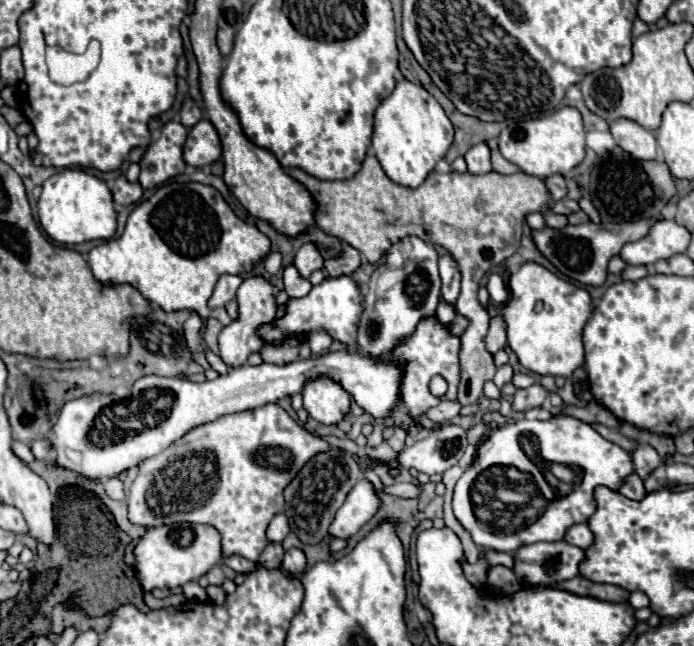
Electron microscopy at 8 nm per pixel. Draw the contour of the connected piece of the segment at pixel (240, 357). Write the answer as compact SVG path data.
M248 277L242 281L242 285L236 291L238 301L238 317L226 325L218 335L218 347L220 347L220 359L228 367L240 367L246 363L250 353L258 353L264 343L256 339L256 327L260 323L268 323L268 319L276 317L276 301L274 301L274 285L264 277Z

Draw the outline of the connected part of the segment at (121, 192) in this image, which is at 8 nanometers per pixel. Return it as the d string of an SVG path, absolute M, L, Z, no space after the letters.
M120 175L114 181L112 197L114 197L114 203L118 205L132 205L142 197L142 187L138 183L130 183L124 175Z

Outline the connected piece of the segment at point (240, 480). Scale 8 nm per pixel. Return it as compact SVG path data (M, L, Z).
M266 403L262 407L256 407L256 409L248 409L248 411L240 411L240 413L230 413L230 415L222 415L218 417L216 421L210 421L210 423L204 423L204 425L198 425L194 427L192 431L188 431L184 437L180 437L178 441L174 441L172 445L168 445L164 451L160 451L158 455L154 457L148 457L140 463L140 471L138 471L138 477L134 479L132 487L130 487L130 493L128 493L128 519L130 523L134 525L142 525L146 529L150 527L160 527L160 525L174 525L174 523L208 523L212 527L216 527L222 535L222 553L224 557L230 557L230 555L240 555L244 559L250 559L250 561L256 561L260 557L260 551L270 543L266 539L266 527L268 523L272 521L274 515L282 513L284 511L284 489L286 485L296 477L296 473L318 453L324 453L324 451L330 451L332 445L328 441L324 441L322 437L318 435L312 435L308 433L302 425L298 425L278 403Z

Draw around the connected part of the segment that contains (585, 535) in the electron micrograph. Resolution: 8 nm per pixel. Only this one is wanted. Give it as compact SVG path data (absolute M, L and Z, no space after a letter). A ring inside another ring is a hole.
M586 523L572 525L572 527L568 527L568 531L564 535L564 541L570 543L570 545L576 545L580 549L586 549L586 547L592 545L592 531L588 529Z

